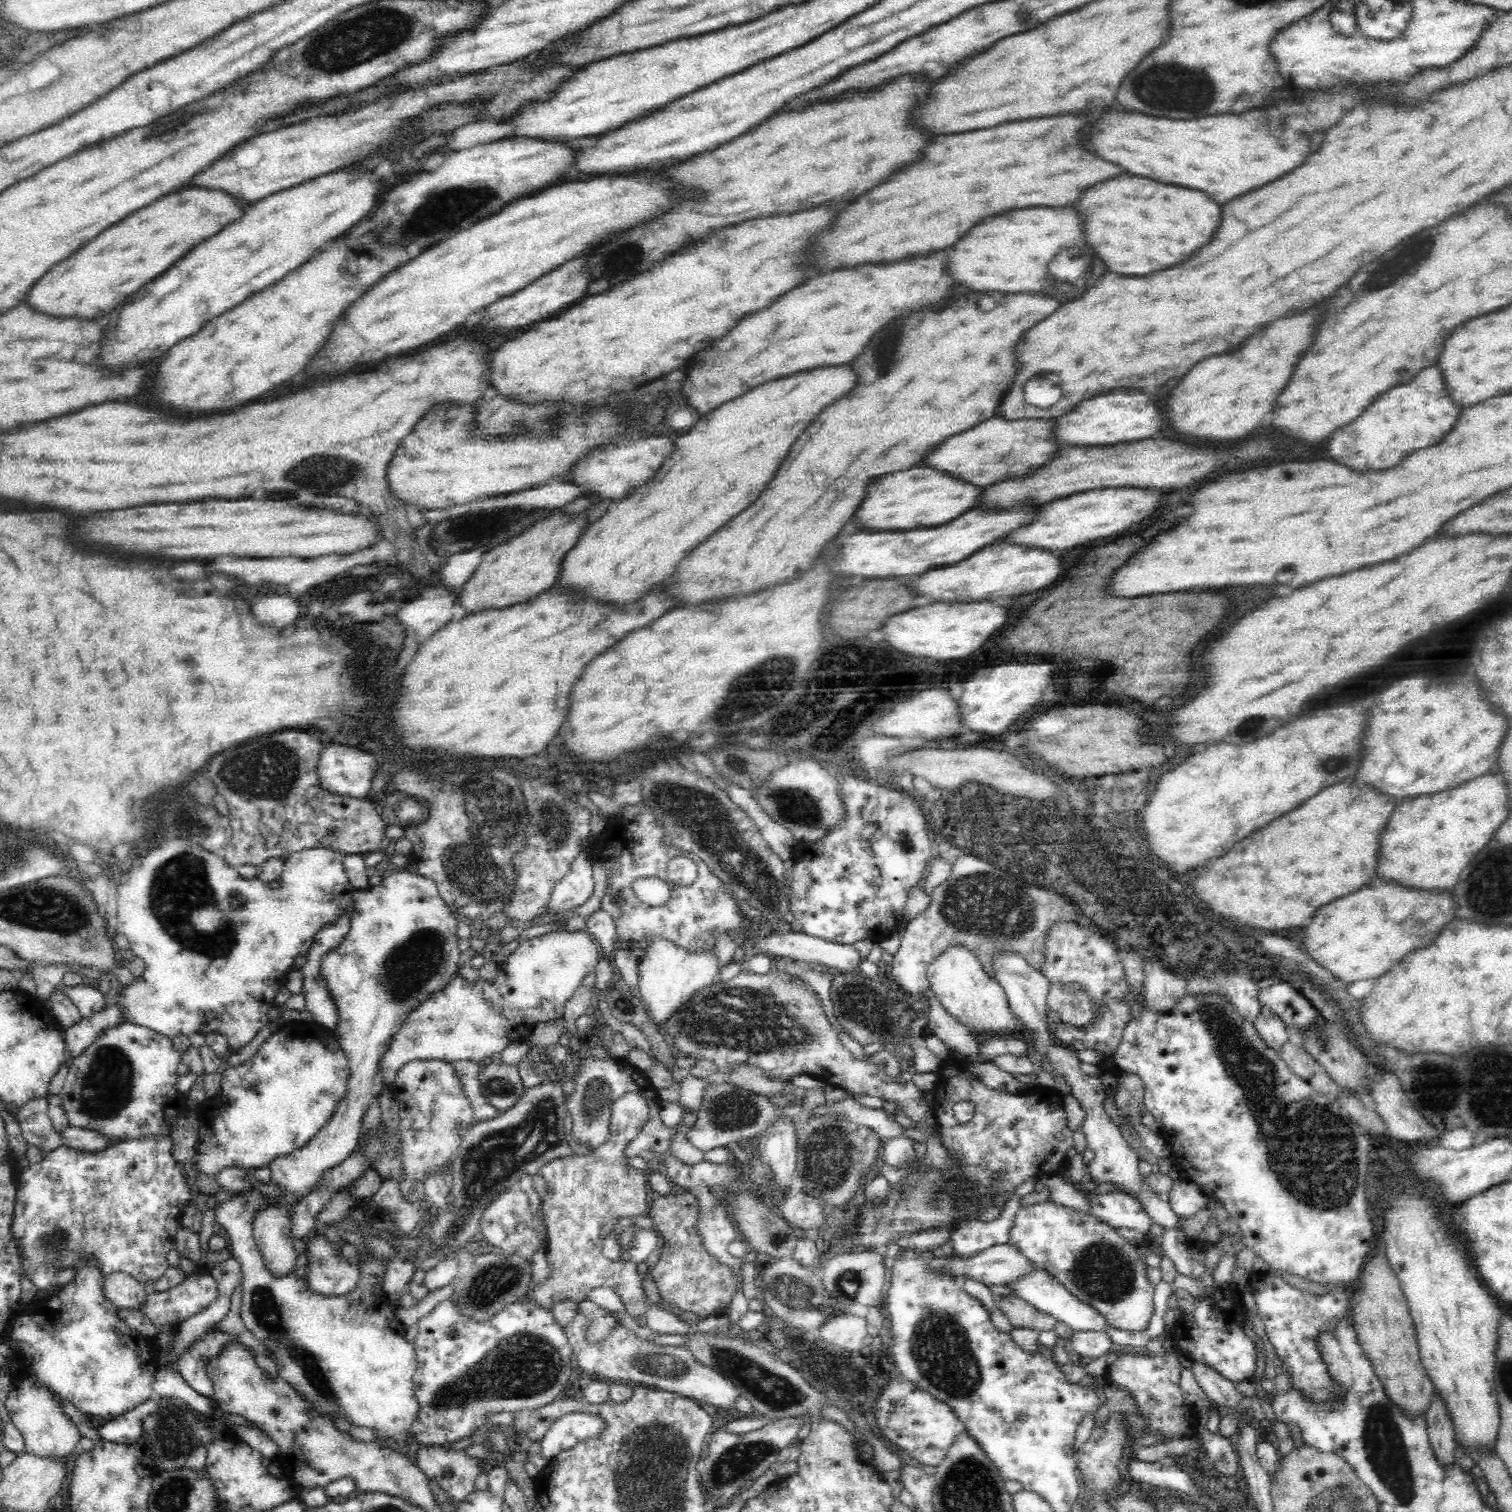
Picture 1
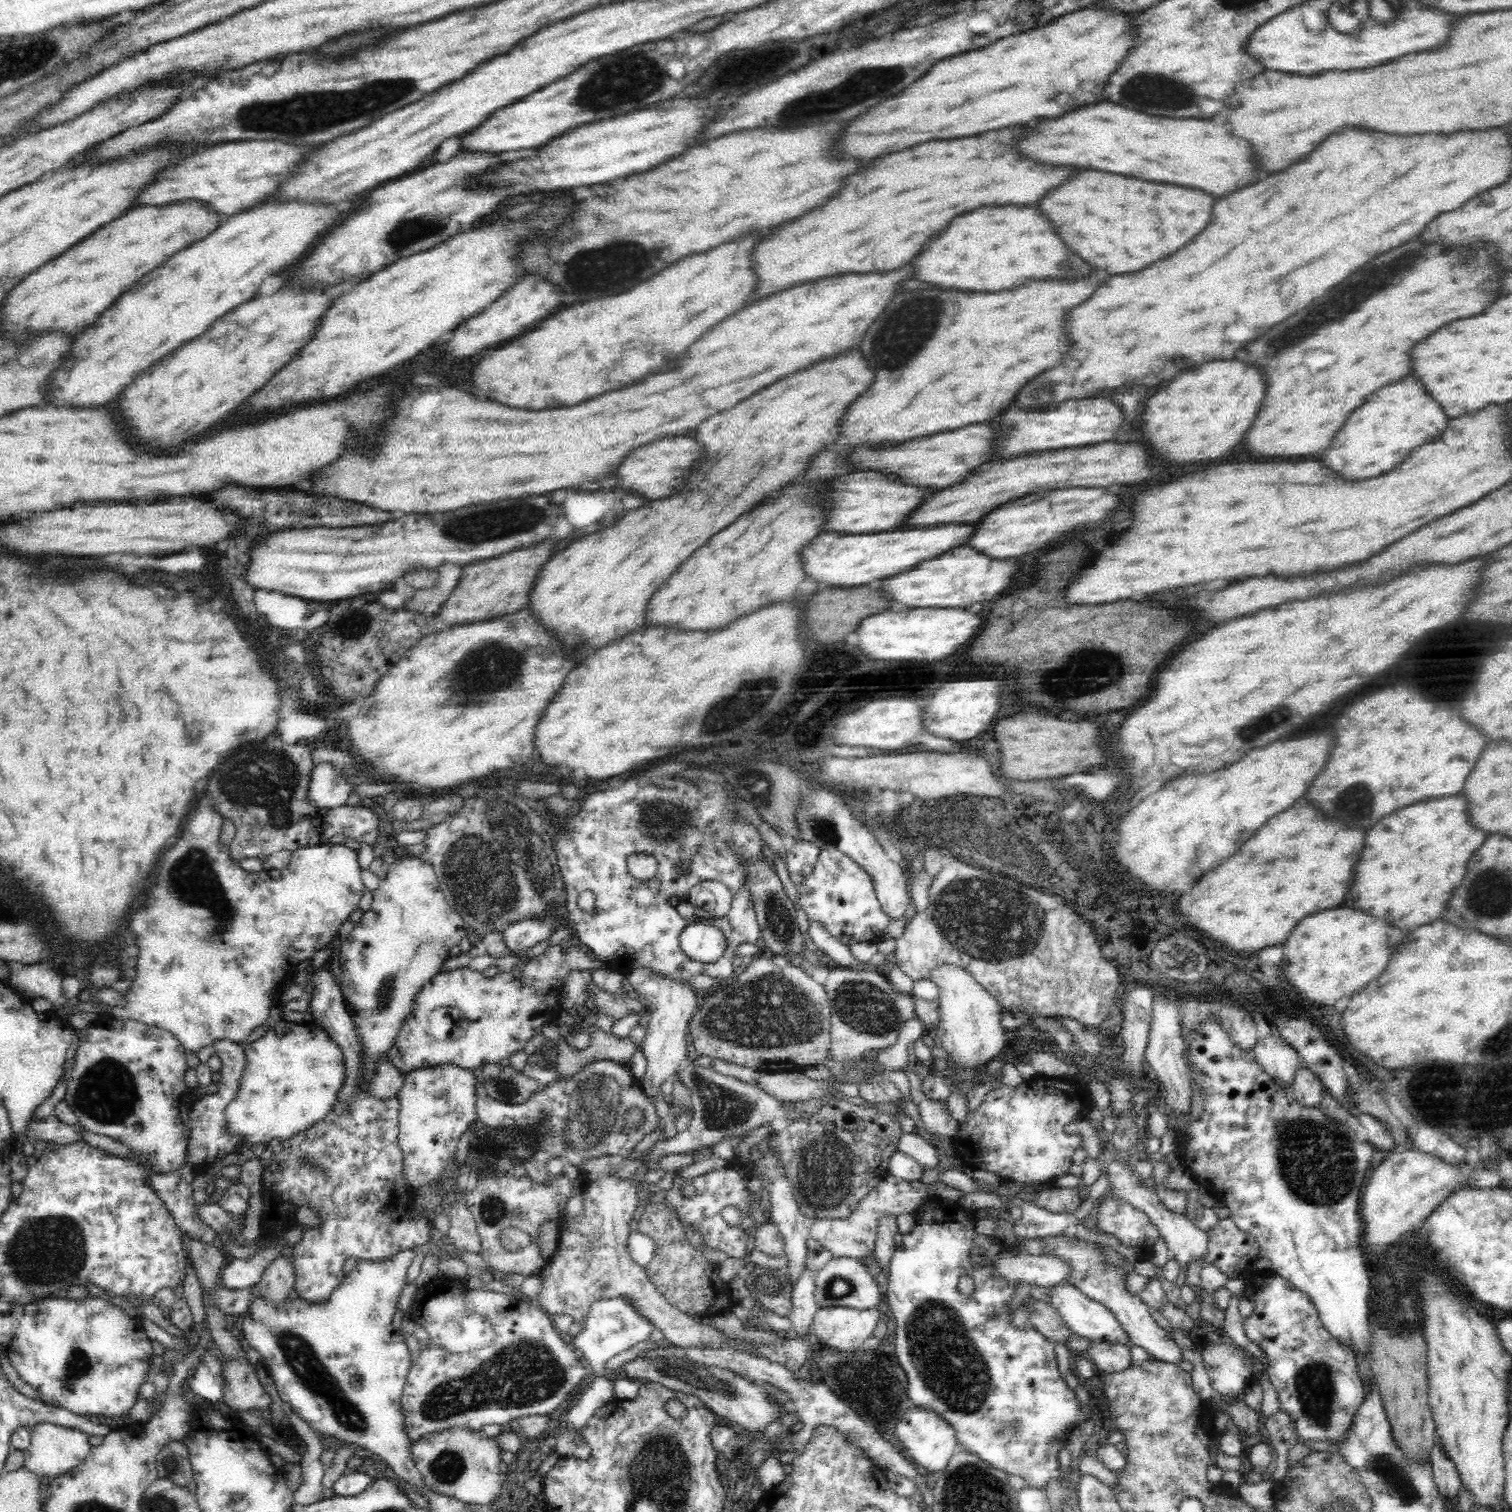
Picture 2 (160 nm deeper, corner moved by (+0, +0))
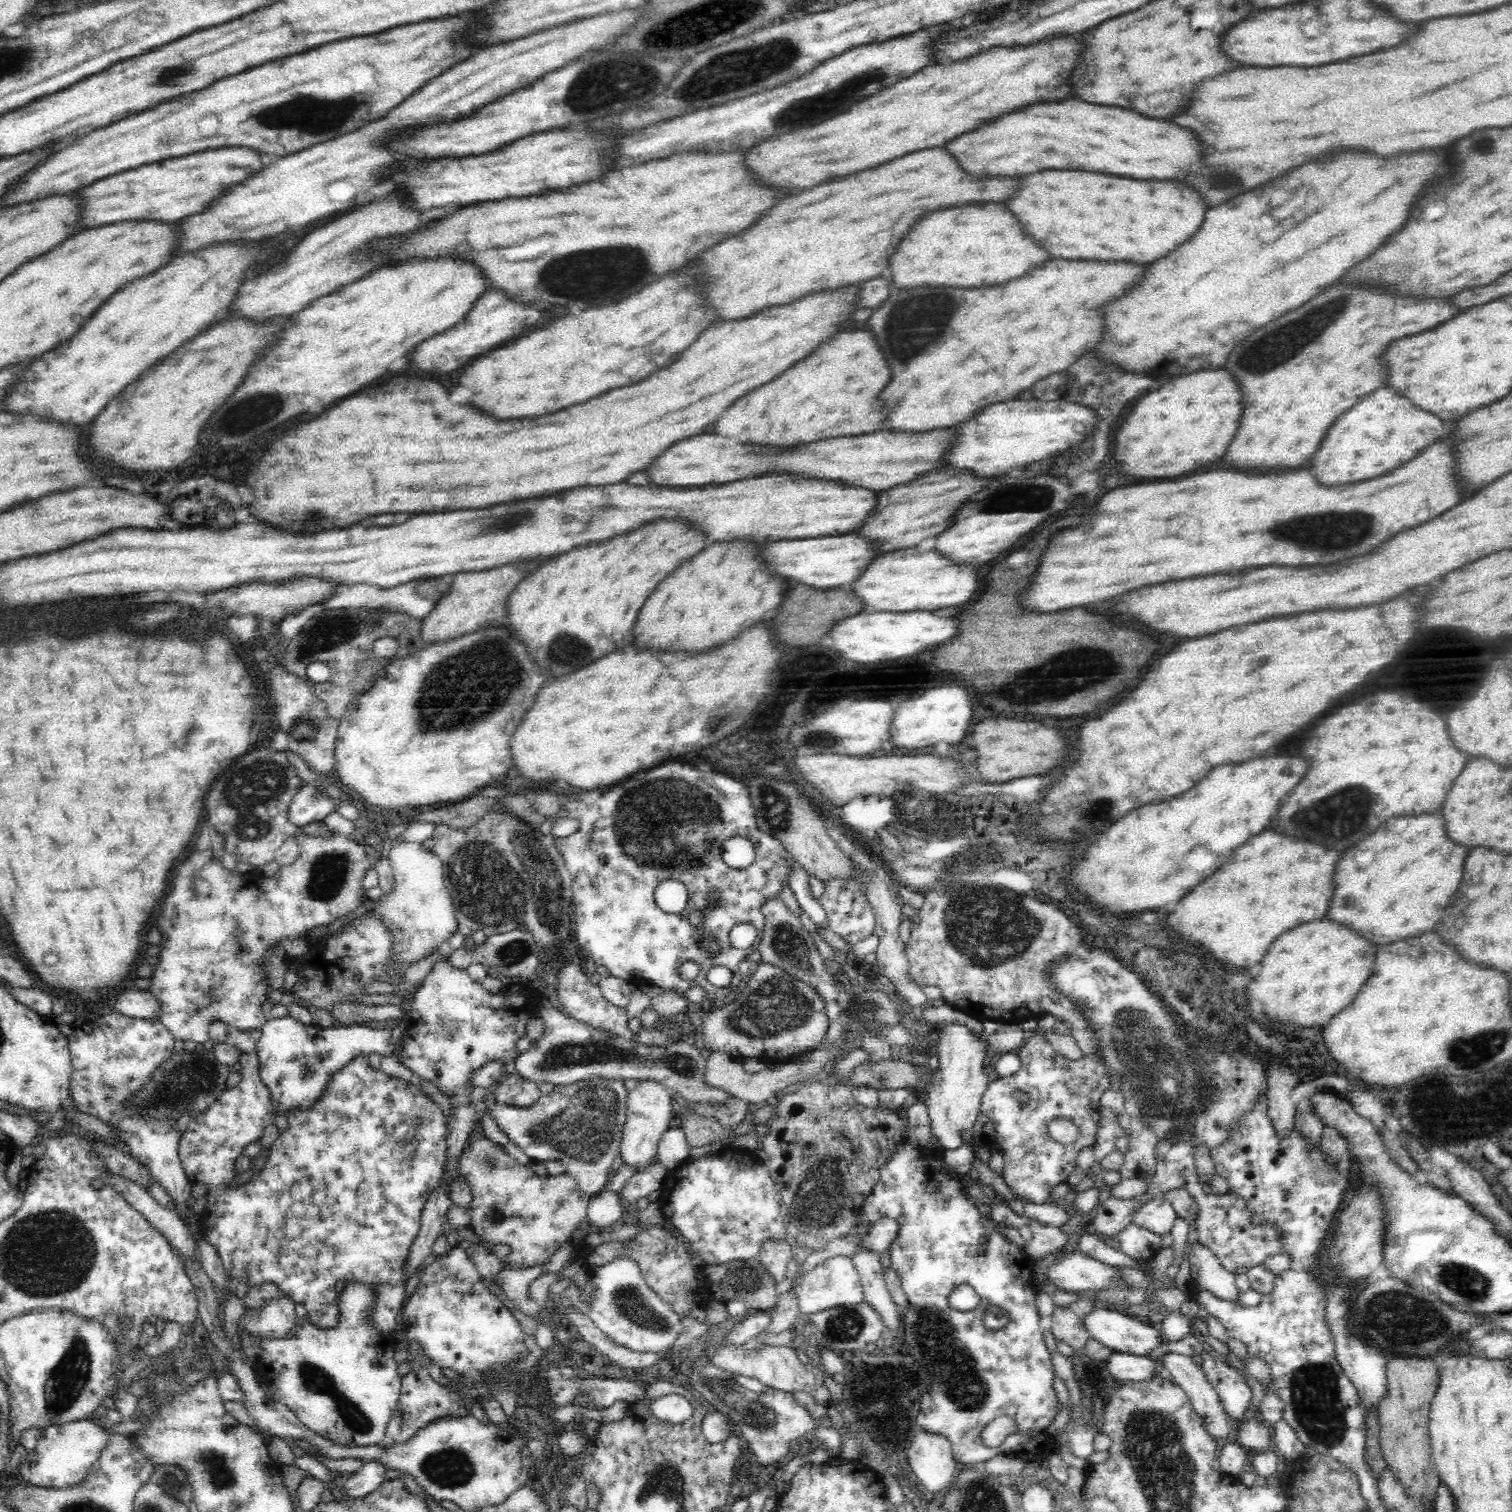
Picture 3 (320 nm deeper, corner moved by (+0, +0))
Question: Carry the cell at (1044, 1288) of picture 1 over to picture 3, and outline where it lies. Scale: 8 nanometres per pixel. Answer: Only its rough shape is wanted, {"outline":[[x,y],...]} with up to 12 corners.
{"outline":[[1120,1309],[1082,1315],[1092,1339],[1116,1352],[1154,1355],[1160,1326]]}

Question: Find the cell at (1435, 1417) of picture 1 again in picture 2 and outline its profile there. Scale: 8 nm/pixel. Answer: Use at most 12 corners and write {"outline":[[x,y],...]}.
{"outline":[[1439,1446],[1430,1465],[1438,1492],[1450,1501],[1461,1487],[1458,1471]]}

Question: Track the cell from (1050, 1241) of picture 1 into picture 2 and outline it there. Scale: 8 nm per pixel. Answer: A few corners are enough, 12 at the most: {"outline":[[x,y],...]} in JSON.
{"outline":[[1048,1236],[1070,1283],[1110,1309],[1134,1345],[1179,1366],[1182,1349],[1128,1293],[1096,1244]]}

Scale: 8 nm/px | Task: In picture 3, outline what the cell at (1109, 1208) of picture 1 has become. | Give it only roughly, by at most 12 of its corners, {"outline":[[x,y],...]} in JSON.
{"outline":[[1130,1224],[1116,1246],[1134,1260],[1153,1258],[1161,1237]]}

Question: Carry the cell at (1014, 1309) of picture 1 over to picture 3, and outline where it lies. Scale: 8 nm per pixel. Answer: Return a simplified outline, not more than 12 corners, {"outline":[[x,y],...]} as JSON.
{"outline":[[1056,1307],[1051,1331],[1073,1350],[1092,1339],[1082,1314]]}

